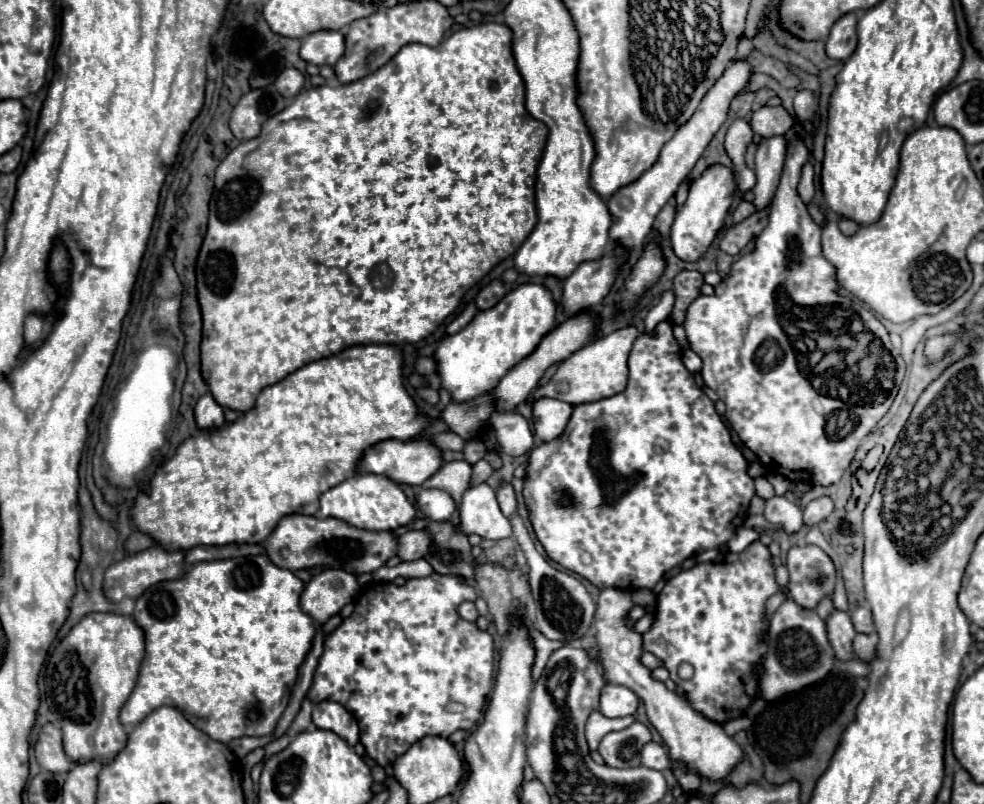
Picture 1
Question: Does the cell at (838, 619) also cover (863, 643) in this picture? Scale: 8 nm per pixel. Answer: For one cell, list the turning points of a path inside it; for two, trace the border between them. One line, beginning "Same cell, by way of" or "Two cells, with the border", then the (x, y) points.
Two cells, with the border (857, 659), (856, 653), (854, 652), (853, 643), (855, 635), (858, 635), (859, 633)

